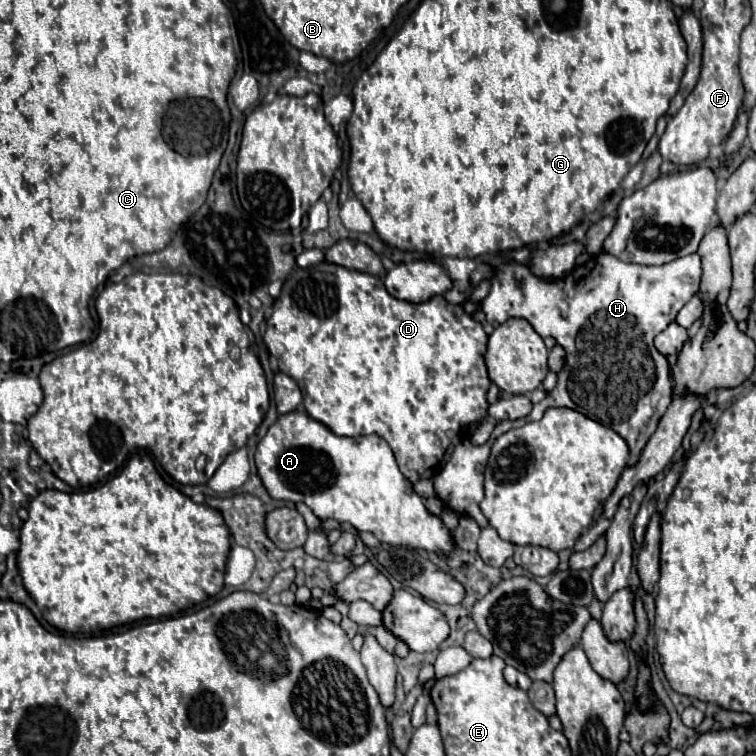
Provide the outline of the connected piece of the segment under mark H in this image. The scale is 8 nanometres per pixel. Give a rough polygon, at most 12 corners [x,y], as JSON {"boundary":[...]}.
{"boundary":[[601,252],[561,280],[497,266],[487,322],[567,350],[509,429],[565,406],[615,430],[629,466],[673,396],[653,340],[701,258]]}

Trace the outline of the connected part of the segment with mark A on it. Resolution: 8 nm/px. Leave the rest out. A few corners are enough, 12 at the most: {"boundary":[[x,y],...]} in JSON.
{"boundary":[[305,410],[261,438],[269,496],[383,544],[453,550],[381,436]]}

